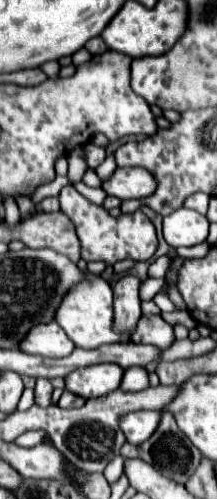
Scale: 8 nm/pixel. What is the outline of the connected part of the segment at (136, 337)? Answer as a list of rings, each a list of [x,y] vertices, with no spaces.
[[[143,315],[131,335],[131,341],[143,345],[155,345],[159,349],[169,349],[175,341],[175,333],[173,327],[159,315]]]

